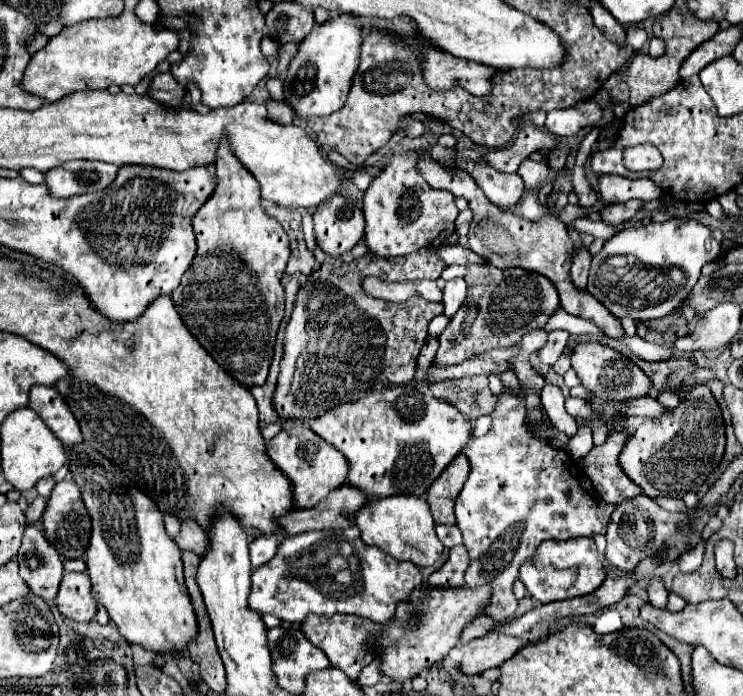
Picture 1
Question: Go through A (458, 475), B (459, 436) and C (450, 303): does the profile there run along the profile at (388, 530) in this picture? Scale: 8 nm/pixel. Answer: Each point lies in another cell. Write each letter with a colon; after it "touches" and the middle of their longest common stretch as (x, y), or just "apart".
A: touches (430, 510)
B: touches (396, 495)
C: apart

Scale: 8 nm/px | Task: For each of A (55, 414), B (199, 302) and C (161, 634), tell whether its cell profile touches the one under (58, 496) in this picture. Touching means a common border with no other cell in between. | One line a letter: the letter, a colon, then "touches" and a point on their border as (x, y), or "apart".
A: apart
B: apart
C: touches (87, 513)

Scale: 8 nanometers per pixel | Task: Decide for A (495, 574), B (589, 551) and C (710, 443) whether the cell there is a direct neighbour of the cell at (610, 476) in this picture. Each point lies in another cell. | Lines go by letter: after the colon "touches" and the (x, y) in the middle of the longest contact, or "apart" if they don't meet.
A: touches (595, 488)
B: apart
C: touches (623, 470)

